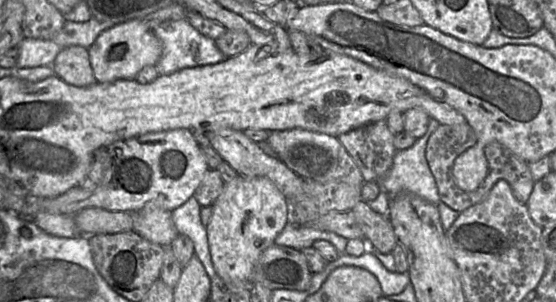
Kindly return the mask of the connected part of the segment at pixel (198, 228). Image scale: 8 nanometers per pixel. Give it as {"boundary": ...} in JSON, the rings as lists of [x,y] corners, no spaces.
{"boundary":[[[190,198],[184,205],[171,212],[178,234],[188,236],[194,245],[194,255],[202,263],[210,280],[215,278],[208,246],[206,228],[200,219],[201,206],[195,198]]]}

